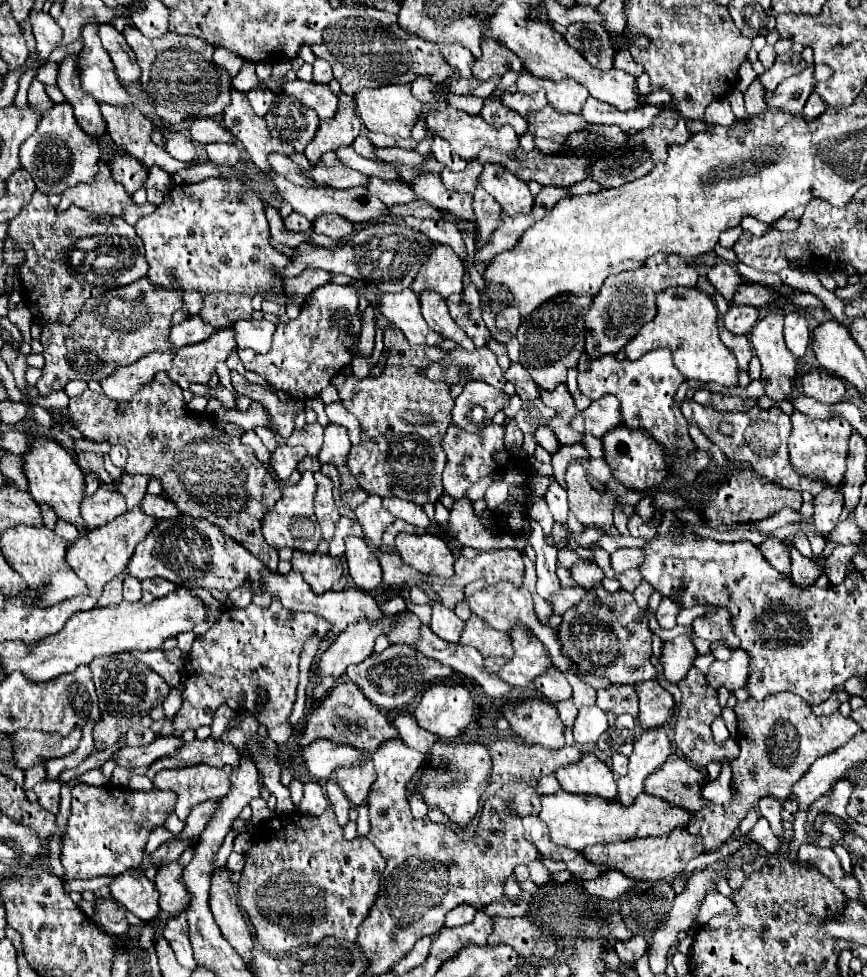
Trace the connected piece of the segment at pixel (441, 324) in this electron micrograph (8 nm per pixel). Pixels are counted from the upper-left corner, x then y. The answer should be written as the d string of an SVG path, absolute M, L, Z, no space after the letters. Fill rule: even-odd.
M426 291L420 295L420 303L422 303L422 315L426 319L426 323L440 333L444 339L452 339L456 341L462 349L466 351L474 351L476 345L472 343L472 339L454 323L454 319L448 313L448 307L444 303L444 299L438 293Z

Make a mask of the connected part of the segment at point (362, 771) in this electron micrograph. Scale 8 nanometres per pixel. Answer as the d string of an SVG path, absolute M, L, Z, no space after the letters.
M368 759L362 767L338 767L336 769L336 783L344 789L348 801L356 807L366 805L368 789L376 781L374 765Z

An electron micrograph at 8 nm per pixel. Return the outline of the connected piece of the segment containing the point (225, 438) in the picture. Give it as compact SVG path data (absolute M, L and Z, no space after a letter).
M158 371L152 381L154 383L146 383L146 387L142 389L142 399L134 395L132 401L124 403L116 403L102 393L92 393L90 389L86 389L80 397L70 399L68 405L74 427L80 429L86 439L96 439L96 443L122 443L128 449L126 473L156 477L162 485L162 495L172 499L180 513L208 519L212 525L218 525L224 535L238 539L238 543L262 563L278 563L278 551L270 547L262 537L262 517L268 509L274 507L276 499L280 499L280 489L276 487L266 467L254 457L254 451L248 445L242 445L238 435L220 431L218 421L214 421L212 415L192 415L192 411L186 409L182 389L172 383L172 379L164 371Z

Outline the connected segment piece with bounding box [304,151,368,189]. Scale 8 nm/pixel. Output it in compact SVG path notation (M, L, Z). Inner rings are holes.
M328 153L322 157L322 161L316 167L310 167L304 171L310 179L318 183L326 183L336 189L348 189L348 187L360 187L368 185L368 175L360 175L360 171L352 171L350 167L344 167L340 159L336 159L336 153Z

